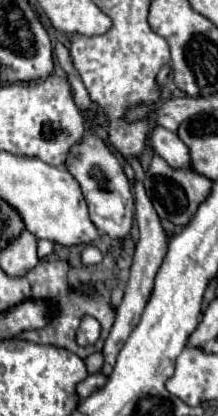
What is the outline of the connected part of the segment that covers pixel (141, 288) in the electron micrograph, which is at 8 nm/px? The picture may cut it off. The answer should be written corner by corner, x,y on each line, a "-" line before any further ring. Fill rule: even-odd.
141,183
135,185
135,207
137,207
137,225
139,225
139,231
141,231
141,239
137,241
137,249
135,249
135,257
133,257
133,267
131,267
131,277
127,281
127,287
125,287
125,297
123,297
123,303
119,305
117,309
117,319
115,319
115,325
109,333
109,337
105,339
105,345
103,345
103,355
105,355
105,363
101,367
101,373
103,375
109,375
113,365
115,365
115,359
119,355
119,349
123,347
123,343
127,341
127,337
131,335
131,331
137,327
139,319
141,319
141,313
149,301
149,295
153,291
153,281
155,281
155,275
159,271
159,265
163,263
163,257
167,253
167,239
165,239
165,231
161,227
161,221
149,201
149,197
145,195
145,189

